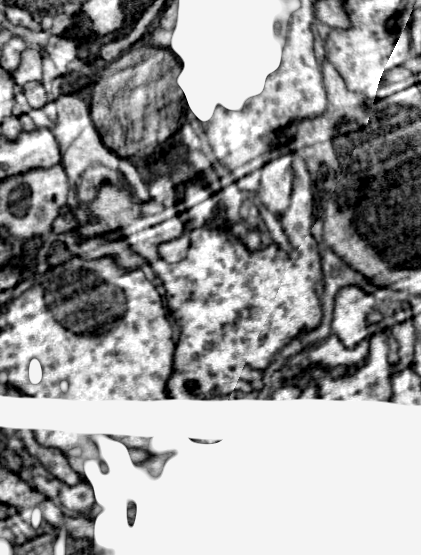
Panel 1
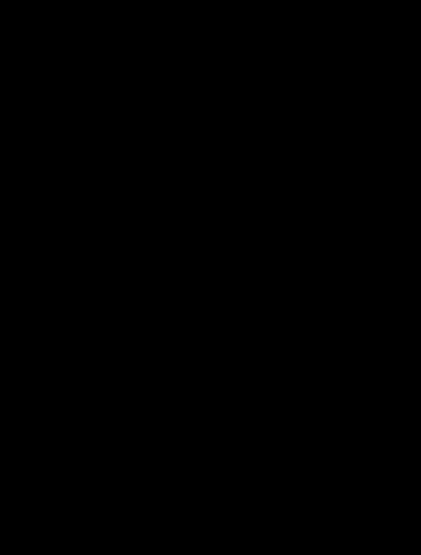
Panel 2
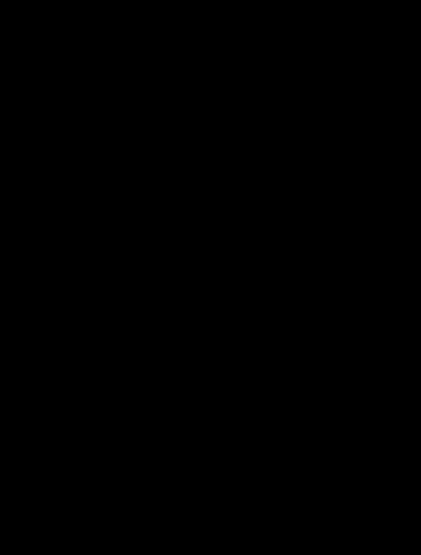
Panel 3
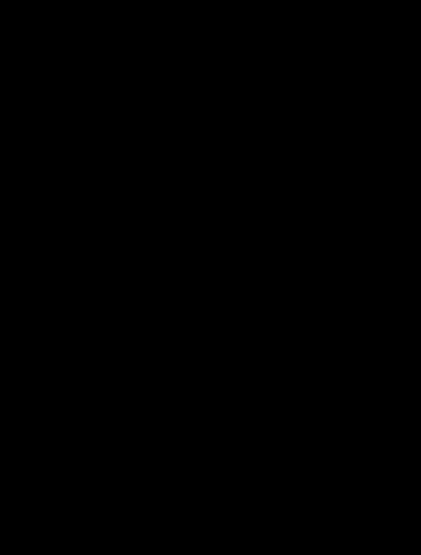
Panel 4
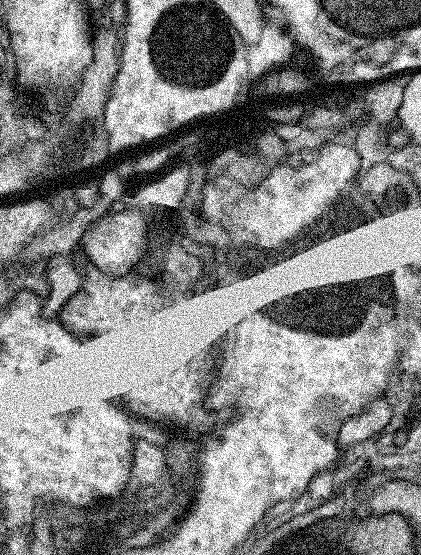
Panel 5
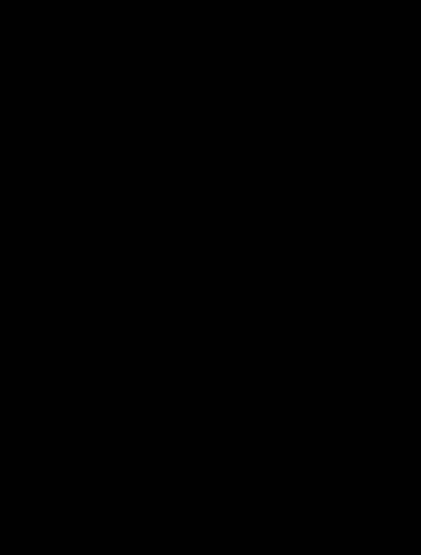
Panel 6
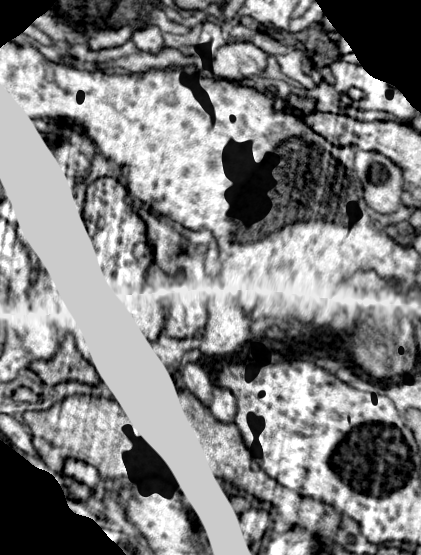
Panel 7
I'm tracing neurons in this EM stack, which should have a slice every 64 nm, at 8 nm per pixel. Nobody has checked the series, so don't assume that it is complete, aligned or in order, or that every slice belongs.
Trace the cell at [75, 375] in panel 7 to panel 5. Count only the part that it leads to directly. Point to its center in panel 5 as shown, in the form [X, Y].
[6, 286]

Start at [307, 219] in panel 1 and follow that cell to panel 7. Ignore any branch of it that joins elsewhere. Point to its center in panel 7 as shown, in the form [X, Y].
[195, 377]

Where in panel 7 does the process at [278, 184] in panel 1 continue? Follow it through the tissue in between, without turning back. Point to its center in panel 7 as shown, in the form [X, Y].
[223, 406]

